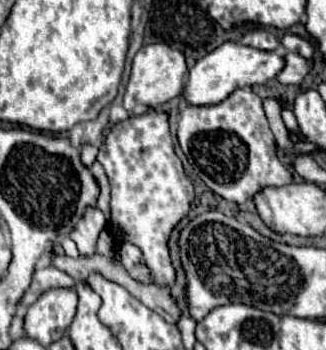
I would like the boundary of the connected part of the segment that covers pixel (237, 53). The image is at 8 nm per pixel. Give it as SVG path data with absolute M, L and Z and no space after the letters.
M223 43L213 53L201 57L191 69L187 85L183 87L183 97L187 105L217 105L229 97L239 87L245 85L263 85L273 79L283 69L283 57L275 51L259 51L253 47L245 47L239 43Z

